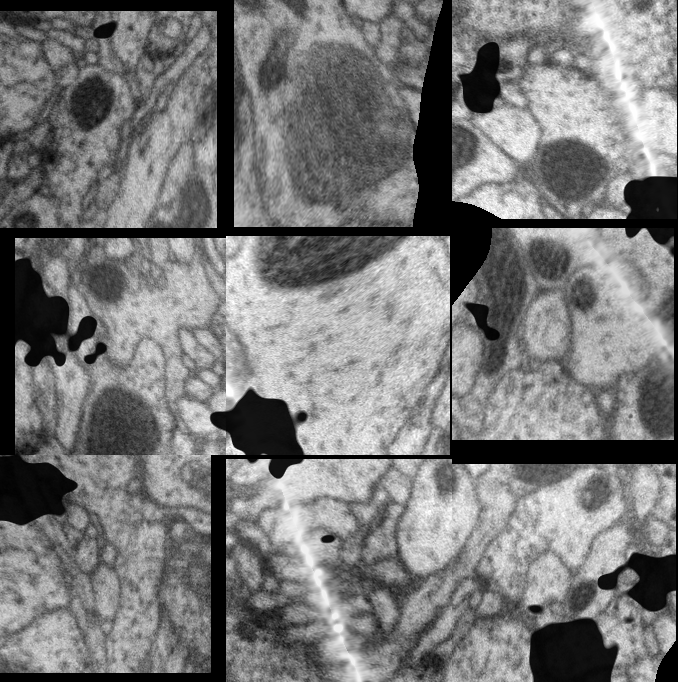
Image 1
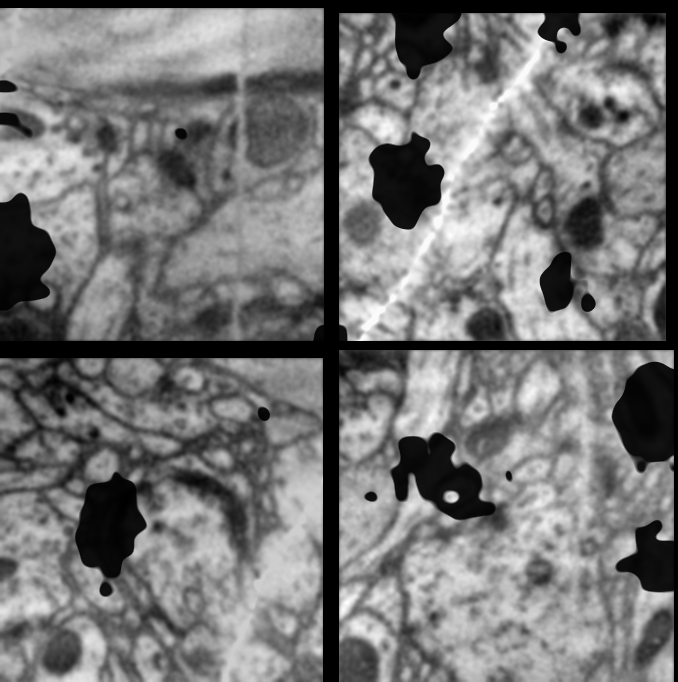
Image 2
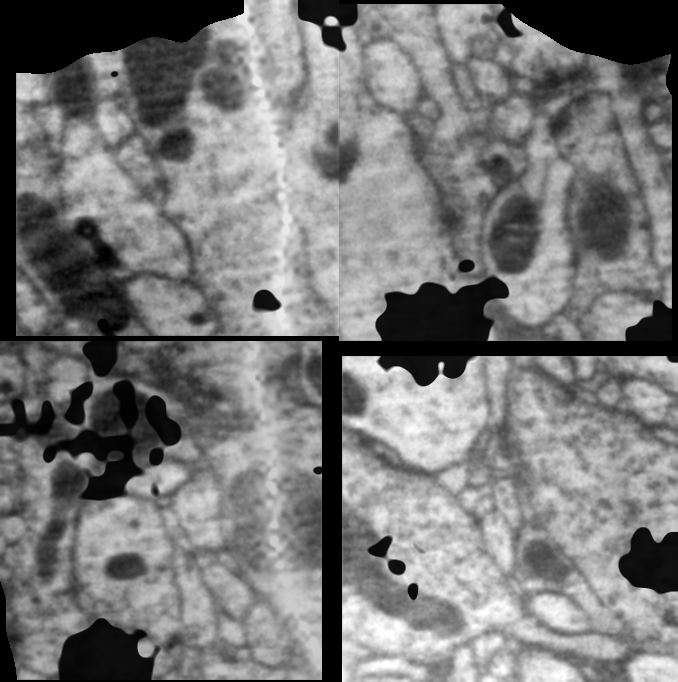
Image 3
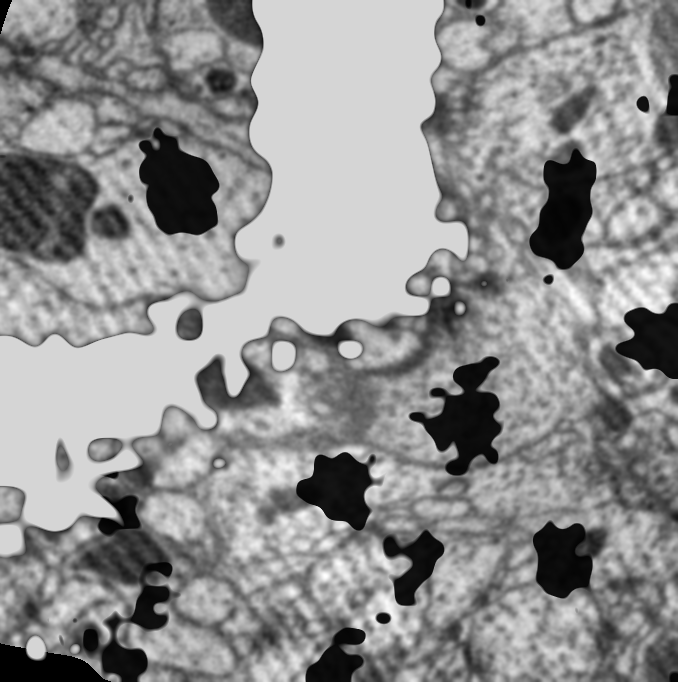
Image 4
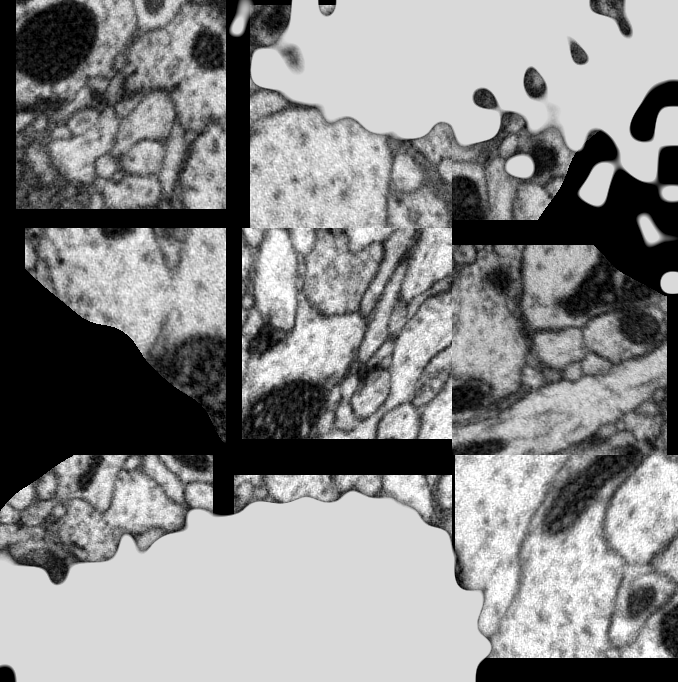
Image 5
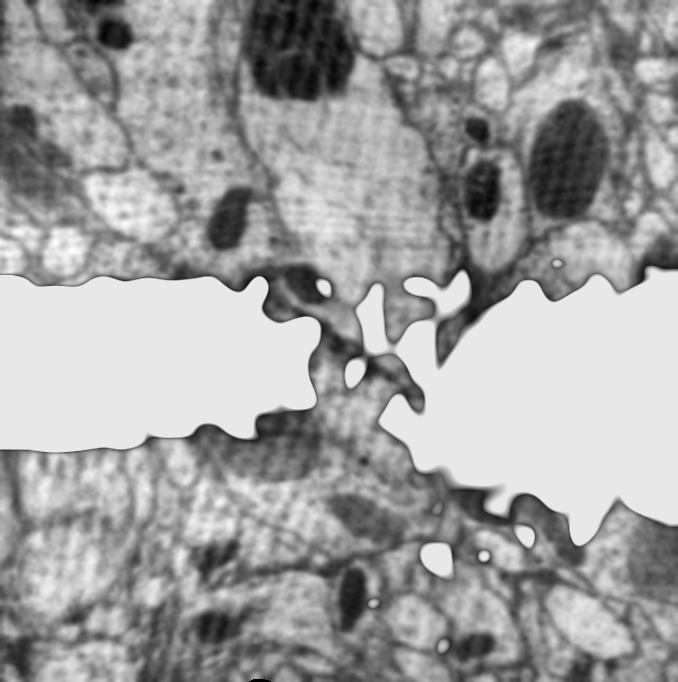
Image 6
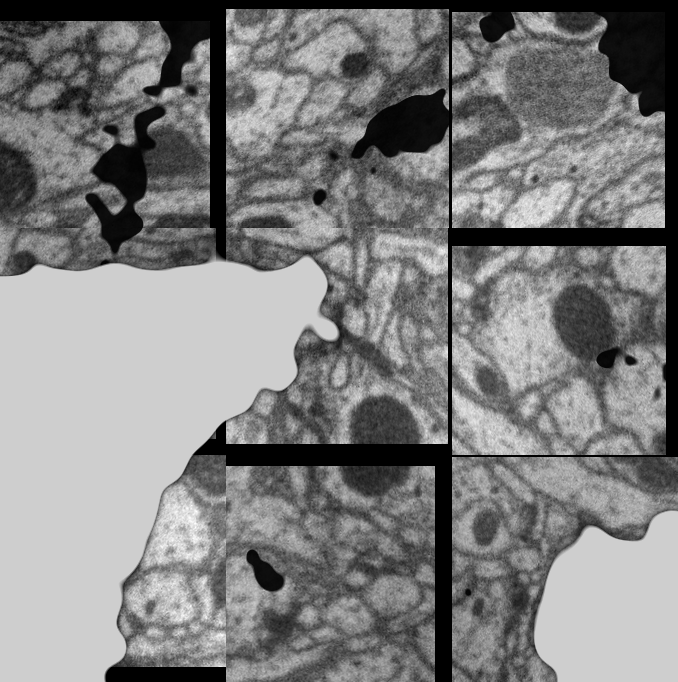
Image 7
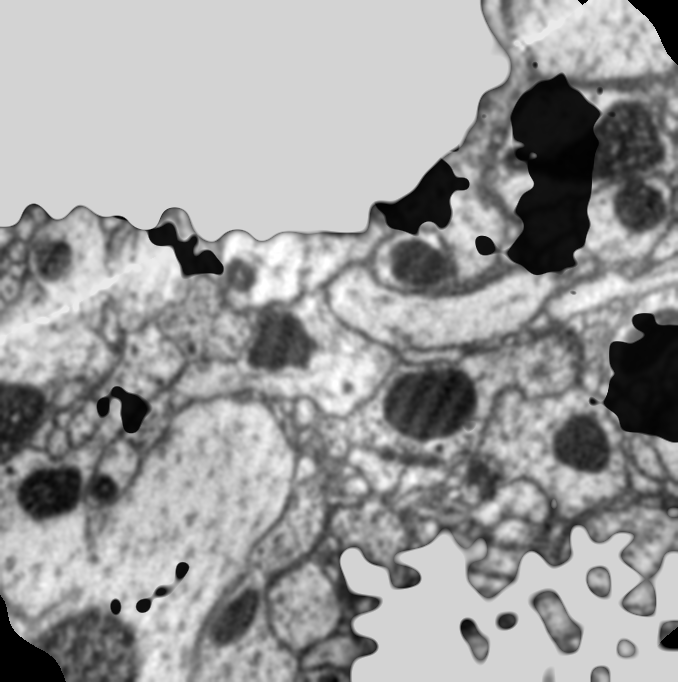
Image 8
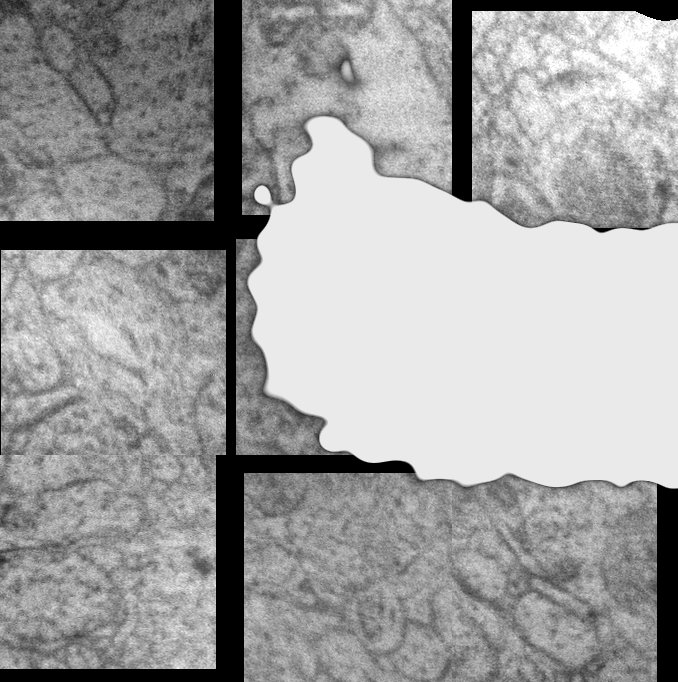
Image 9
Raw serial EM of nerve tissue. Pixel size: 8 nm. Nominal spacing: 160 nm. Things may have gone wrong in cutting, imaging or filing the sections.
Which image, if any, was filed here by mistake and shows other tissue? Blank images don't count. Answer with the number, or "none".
2

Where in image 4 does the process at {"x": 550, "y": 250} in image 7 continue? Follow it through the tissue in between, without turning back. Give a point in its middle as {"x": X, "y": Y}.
{"x": 637, "y": 218}

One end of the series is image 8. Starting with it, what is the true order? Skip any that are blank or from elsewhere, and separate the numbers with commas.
8, 5, 7, 1, 4, 9, 6, 3

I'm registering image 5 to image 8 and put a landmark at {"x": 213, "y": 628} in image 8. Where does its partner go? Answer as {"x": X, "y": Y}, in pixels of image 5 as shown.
{"x": 528, "y": 557}

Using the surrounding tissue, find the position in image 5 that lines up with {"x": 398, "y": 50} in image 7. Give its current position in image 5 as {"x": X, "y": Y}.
{"x": 181, "y": 507}

